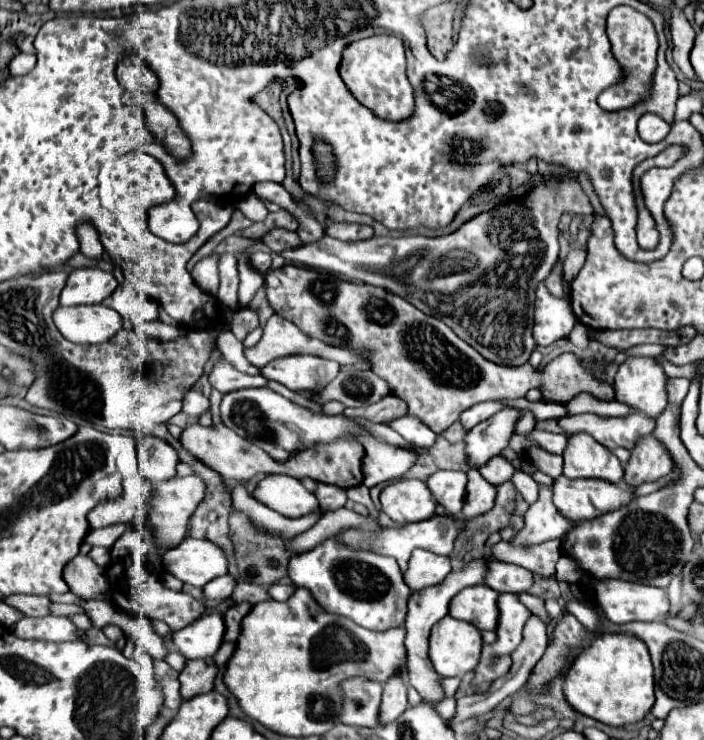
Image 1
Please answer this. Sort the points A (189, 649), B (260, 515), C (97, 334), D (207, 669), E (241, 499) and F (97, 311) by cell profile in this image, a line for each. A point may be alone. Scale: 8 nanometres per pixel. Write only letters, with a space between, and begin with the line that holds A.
A
B E
C F
D

